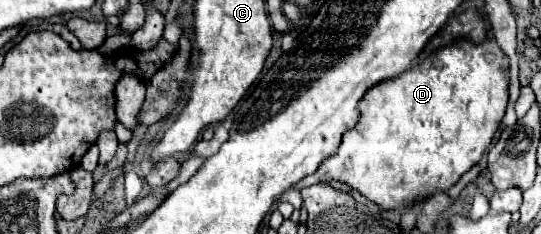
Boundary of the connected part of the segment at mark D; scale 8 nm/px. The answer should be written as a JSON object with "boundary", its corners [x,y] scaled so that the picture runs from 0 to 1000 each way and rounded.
{"boundary":[[[898,167],[887,192],[876,192],[869,175],[843,175],[832,201],[810,209],[802,226],[802,244],[791,244],[784,269],[773,269],[773,278],[758,286],[754,312],[743,312],[739,329],[732,329],[725,346],[710,346],[710,355],[688,372],[673,406],[673,423],[662,449],[662,466],[665,466],[665,517],[662,517],[662,534],[654,534],[651,551],[643,551],[636,568],[636,594],[632,594],[632,620],[628,620],[625,654],[614,662],[614,671],[606,671],[606,688],[599,688],[580,748],[588,748],[588,774],[628,774],[628,782],[658,808],[680,859],[695,868],[710,902],[743,893],[743,885],[765,876],[769,859],[787,859],[802,816],[824,816],[824,808],[832,808],[872,705],[880,705],[891,679],[895,645],[909,611],[909,594],[913,594],[913,577],[917,577],[917,560],[921,560],[921,543],[924,543],[924,526],[932,509],[935,449],[939,449],[939,295],[943,295],[939,286],[939,244],[917,192],[913,167]]]}

